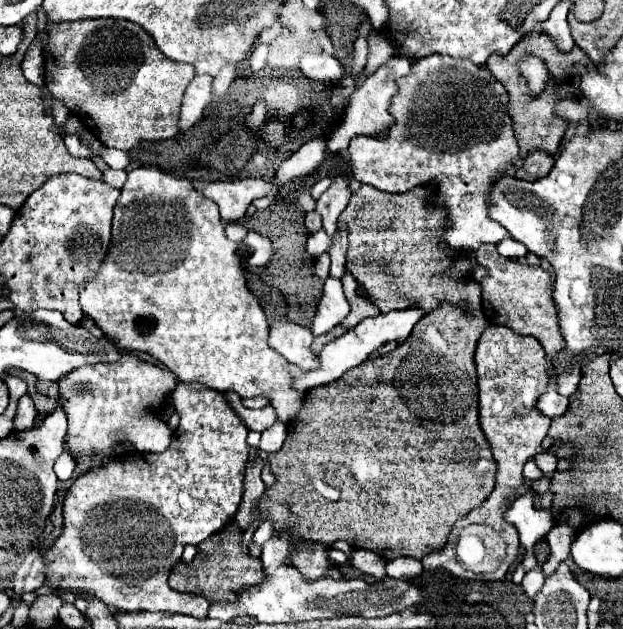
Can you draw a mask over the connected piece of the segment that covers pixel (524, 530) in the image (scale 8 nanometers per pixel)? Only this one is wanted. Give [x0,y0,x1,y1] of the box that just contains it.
[505,488,553,556]

